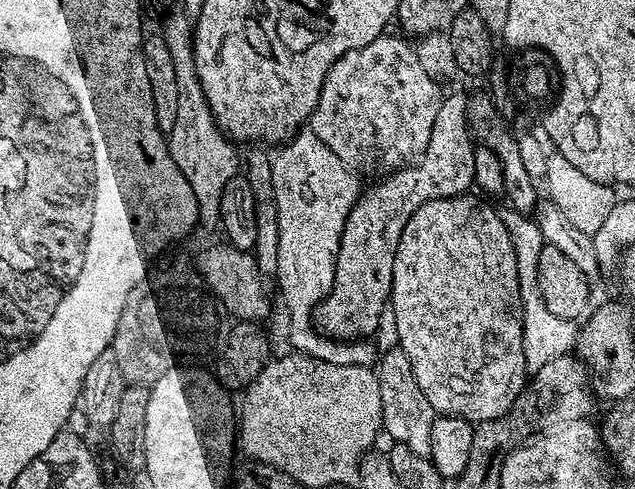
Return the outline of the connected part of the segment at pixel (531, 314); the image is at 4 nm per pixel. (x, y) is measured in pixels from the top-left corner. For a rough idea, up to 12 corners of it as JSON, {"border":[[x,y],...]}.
{"border":[[499,209],[524,304],[524,367],[569,355],[577,325],[546,310],[538,290],[545,243],[535,219]]}

